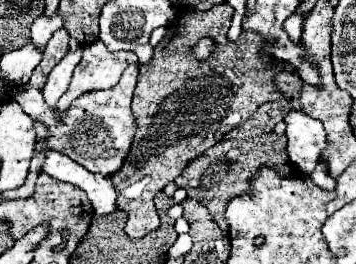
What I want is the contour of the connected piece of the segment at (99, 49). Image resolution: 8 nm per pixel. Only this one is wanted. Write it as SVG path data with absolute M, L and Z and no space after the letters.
M101 39L85 45L83 59L77 65L77 71L73 73L67 93L59 99L57 111L65 111L73 99L77 99L87 91L111 89L121 79L125 67L129 67L131 63L139 63L133 51L111 53Z

